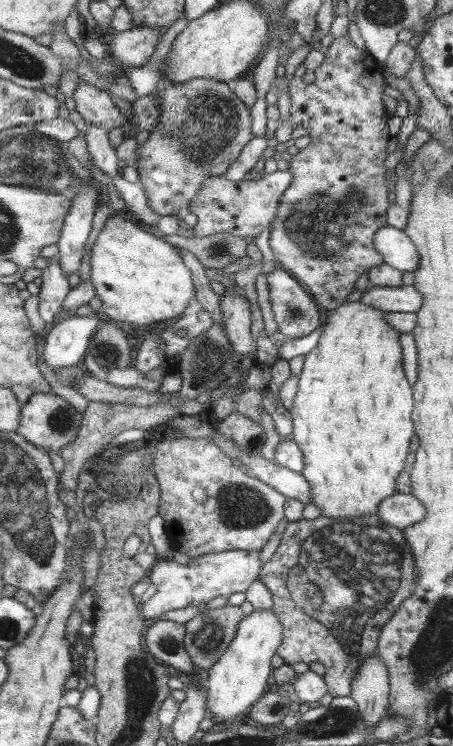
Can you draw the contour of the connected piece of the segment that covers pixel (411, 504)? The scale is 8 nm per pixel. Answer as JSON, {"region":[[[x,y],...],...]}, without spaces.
{"region":[[[396,493],[378,506],[376,516],[387,528],[402,531],[421,522],[426,517],[426,510],[413,495]]]}

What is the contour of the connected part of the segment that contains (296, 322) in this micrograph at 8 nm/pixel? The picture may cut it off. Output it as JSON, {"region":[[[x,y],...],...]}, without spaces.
{"region":[[[276,267],[265,275],[270,309],[277,325],[287,339],[307,336],[319,326],[319,312],[315,302],[305,296],[295,278]]]}

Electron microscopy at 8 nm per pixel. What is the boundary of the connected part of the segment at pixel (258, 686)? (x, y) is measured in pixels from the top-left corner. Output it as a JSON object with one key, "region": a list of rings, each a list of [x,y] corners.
{"region":[[[253,610],[245,615],[235,630],[235,636],[207,672],[207,713],[220,726],[236,723],[251,704],[254,704],[271,687],[271,658],[277,654],[284,636],[282,623],[273,610]]]}

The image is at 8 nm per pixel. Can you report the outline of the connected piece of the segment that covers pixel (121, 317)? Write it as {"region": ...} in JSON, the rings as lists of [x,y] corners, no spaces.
{"region":[[[111,211],[105,219],[91,246],[89,264],[91,286],[101,302],[99,312],[128,329],[177,318],[196,293],[193,275],[177,249],[141,229],[124,211]]]}

